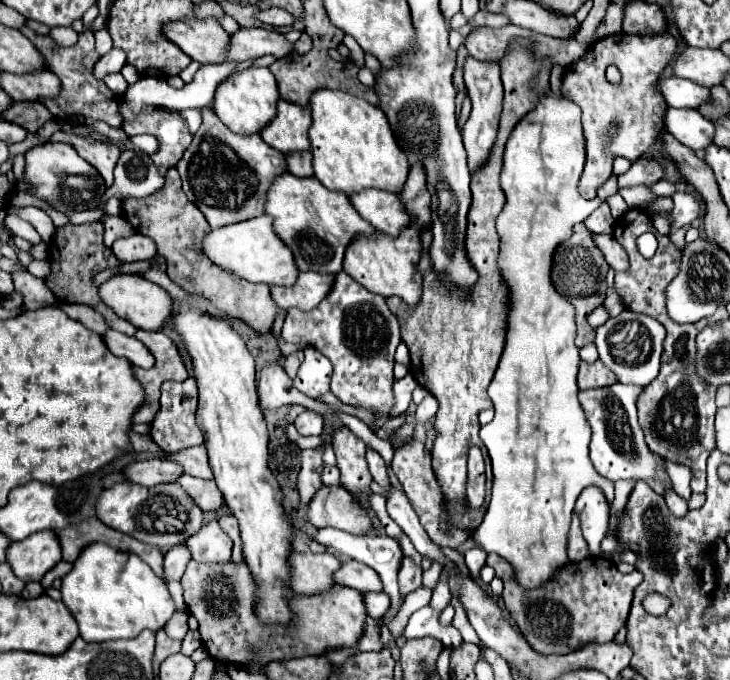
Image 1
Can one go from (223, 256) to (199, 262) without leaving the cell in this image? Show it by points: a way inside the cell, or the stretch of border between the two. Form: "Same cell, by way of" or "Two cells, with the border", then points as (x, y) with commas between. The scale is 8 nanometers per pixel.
Two cells, with the border (212, 231), (207, 233), (205, 239), (202, 240), (202, 248), (205, 250), (207, 257), (219, 267), (231, 270), (234, 274), (242, 277)

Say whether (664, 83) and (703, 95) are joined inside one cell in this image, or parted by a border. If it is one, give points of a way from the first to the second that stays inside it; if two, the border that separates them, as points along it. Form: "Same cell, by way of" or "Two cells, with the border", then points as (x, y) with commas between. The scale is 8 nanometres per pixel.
Same cell, by way of (684, 92)

